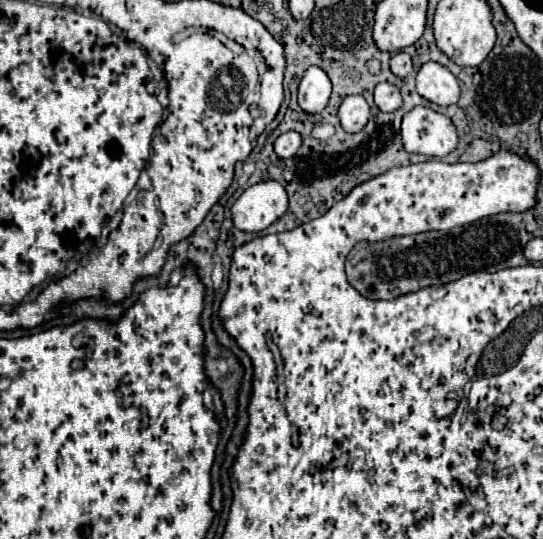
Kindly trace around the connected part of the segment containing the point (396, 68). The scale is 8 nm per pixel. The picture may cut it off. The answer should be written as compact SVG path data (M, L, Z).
M399 51L391 57L391 71L397 77L407 77L413 71L413 63L411 63L411 55L405 51Z

